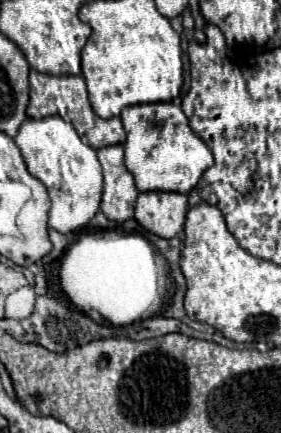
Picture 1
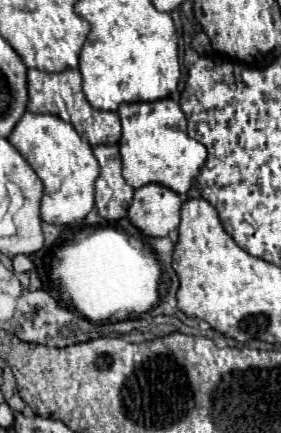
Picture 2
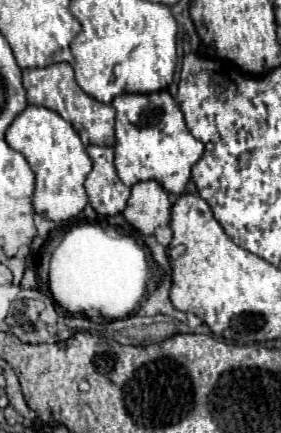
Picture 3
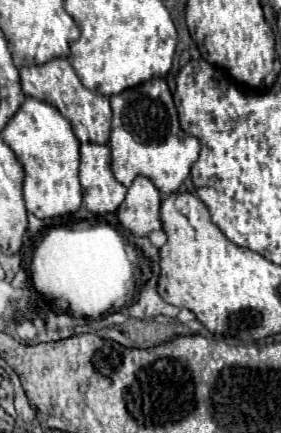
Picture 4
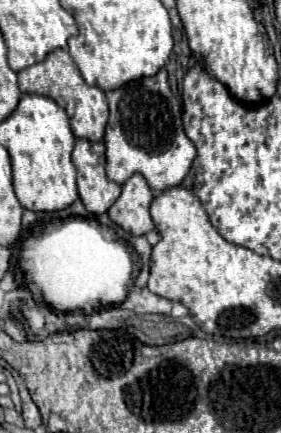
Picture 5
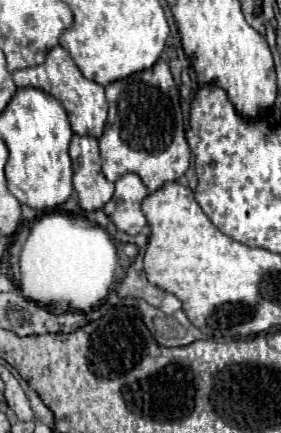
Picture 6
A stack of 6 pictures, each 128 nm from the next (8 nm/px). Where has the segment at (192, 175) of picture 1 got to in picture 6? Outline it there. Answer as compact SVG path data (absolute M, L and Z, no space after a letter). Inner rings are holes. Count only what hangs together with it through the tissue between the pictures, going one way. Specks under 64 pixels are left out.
M152 68L106 86L106 100L110 104L110 112L104 134L100 136L100 156L102 156L102 172L104 176L108 176L110 182L116 182L126 172L134 172L142 178L142 182L150 192L156 192L164 182L178 180L188 170L190 148L184 136L184 116L180 110L180 102L164 100L164 84L152 84L148 76L152 76Z

